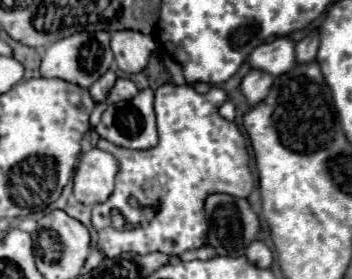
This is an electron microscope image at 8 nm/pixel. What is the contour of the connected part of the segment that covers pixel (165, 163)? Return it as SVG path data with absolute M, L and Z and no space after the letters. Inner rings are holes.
M163 84L155 90L155 112L157 112L157 130L159 130L159 144L155 148L147 150L131 150L131 148L121 148L115 146L107 140L99 140L97 148L111 152L117 162L119 162L119 178L115 178L115 192L109 196L105 204L93 206L93 228L97 230L97 246L99 250L115 258L121 252L135 252L135 254L149 254L149 252L165 252L169 256L181 256L185 250L191 248L201 248L207 244L207 230L205 230L205 200L213 192L229 194L229 196L239 196L247 198L255 186L253 174L249 170L249 152L245 138L241 130L237 128L235 122L229 122L221 118L219 106L227 102L227 94L221 88L211 88L205 94L195 92L191 86L173 86L173 84ZM135 172L151 172L151 192L145 192L143 182L147 182L147 174L135 174ZM129 198L137 200L139 206L131 206ZM143 208L153 210L151 220L143 220ZM111 210L119 210L127 222L131 222L133 228L129 230L115 230L111 226Z

